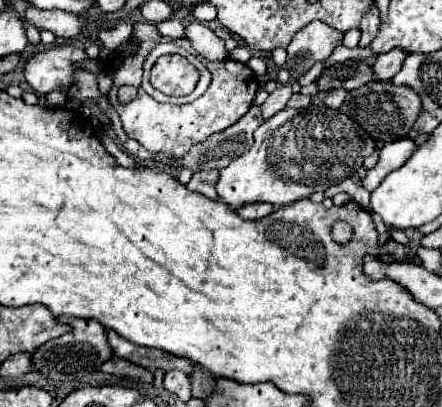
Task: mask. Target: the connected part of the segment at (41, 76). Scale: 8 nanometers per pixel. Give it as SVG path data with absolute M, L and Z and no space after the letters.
M54 46L28 58L24 66L24 78L36 92L52 92L58 86L70 88L74 64L82 64L90 72L100 72L100 60L90 60L82 48Z

